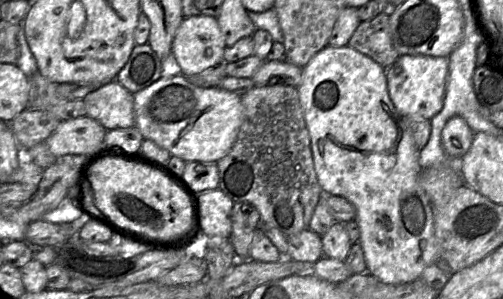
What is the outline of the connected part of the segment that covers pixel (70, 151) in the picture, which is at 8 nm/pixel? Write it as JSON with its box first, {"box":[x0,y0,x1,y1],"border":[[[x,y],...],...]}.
{"box":[45,115,106,158],"border":[[[86,115],[61,121],[45,142],[57,158],[87,155],[104,144],[106,132],[100,123]]]}

